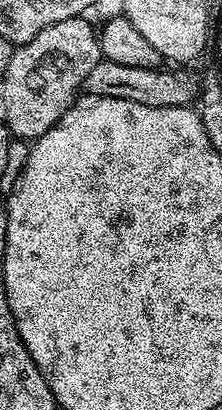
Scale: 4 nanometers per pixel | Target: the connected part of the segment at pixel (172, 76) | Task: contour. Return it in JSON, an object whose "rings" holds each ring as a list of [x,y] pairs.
{"rings":[[[99,61],[85,79],[83,89],[86,96],[105,99],[129,99],[129,103],[145,103],[145,107],[190,106],[191,100],[201,93],[201,81],[197,76],[186,73],[183,67],[124,67],[121,63]]]}

